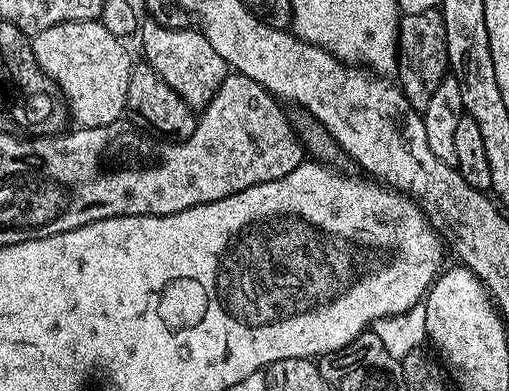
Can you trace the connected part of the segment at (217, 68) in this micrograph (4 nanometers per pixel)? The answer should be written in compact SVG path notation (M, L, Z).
M150 22L144 23L141 28L143 36L143 56L142 59L150 64L177 94L181 94L183 101L196 110L206 108L207 104L217 94L221 82L229 74L229 69L225 58L209 46L209 42L202 32L194 27L185 30L165 30L161 26Z

